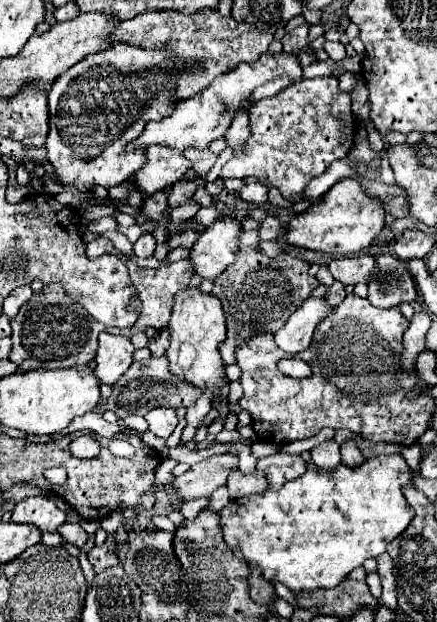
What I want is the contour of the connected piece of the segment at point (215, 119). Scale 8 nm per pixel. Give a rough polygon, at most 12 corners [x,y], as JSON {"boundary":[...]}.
{"boundary":[[270,53],[218,75],[150,121],[128,149],[208,147],[258,85],[302,79],[296,55]]}

